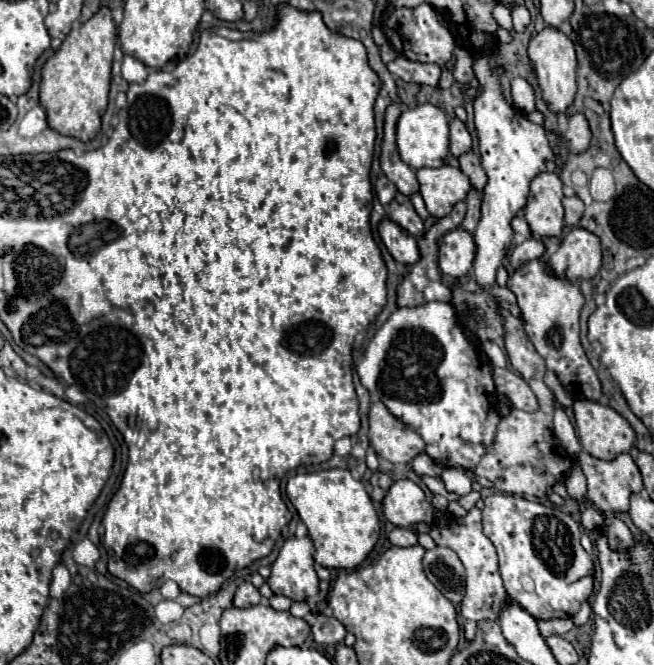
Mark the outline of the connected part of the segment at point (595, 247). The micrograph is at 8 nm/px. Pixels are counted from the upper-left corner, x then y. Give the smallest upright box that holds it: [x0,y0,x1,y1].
[546,228,602,280]

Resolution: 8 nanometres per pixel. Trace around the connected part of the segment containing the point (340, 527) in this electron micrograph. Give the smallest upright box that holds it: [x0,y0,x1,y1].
[286,468,380,570]

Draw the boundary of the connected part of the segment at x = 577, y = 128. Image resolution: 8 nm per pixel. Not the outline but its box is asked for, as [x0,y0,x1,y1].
[564,112,590,152]

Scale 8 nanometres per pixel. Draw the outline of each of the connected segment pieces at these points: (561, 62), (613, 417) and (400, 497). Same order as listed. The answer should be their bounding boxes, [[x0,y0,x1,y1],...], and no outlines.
[[528,26,576,112],[574,400,634,460],[382,480,434,528]]

